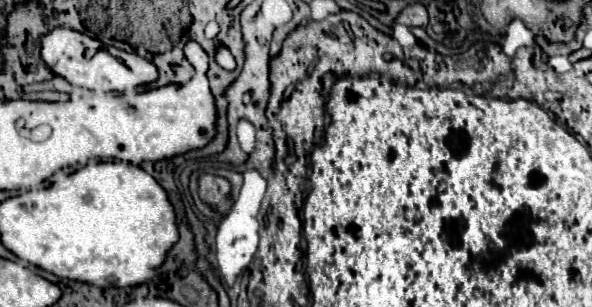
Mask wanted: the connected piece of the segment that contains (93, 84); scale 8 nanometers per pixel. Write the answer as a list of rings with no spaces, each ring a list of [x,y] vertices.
[[[54,29],[52,33],[46,33],[42,37],[42,59],[56,75],[68,79],[76,87],[92,91],[128,91],[158,79],[158,69],[152,61],[136,53],[106,47],[104,43],[90,39],[84,33],[76,33],[74,29]]]

